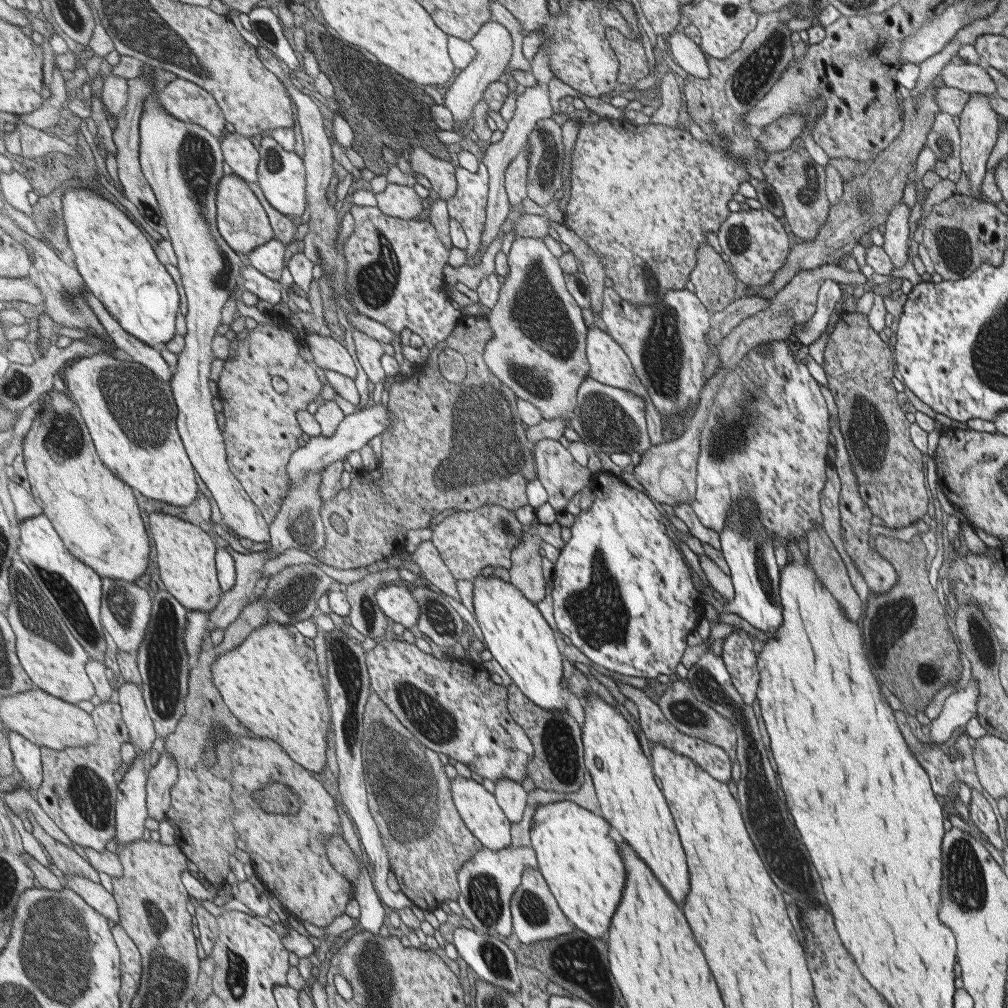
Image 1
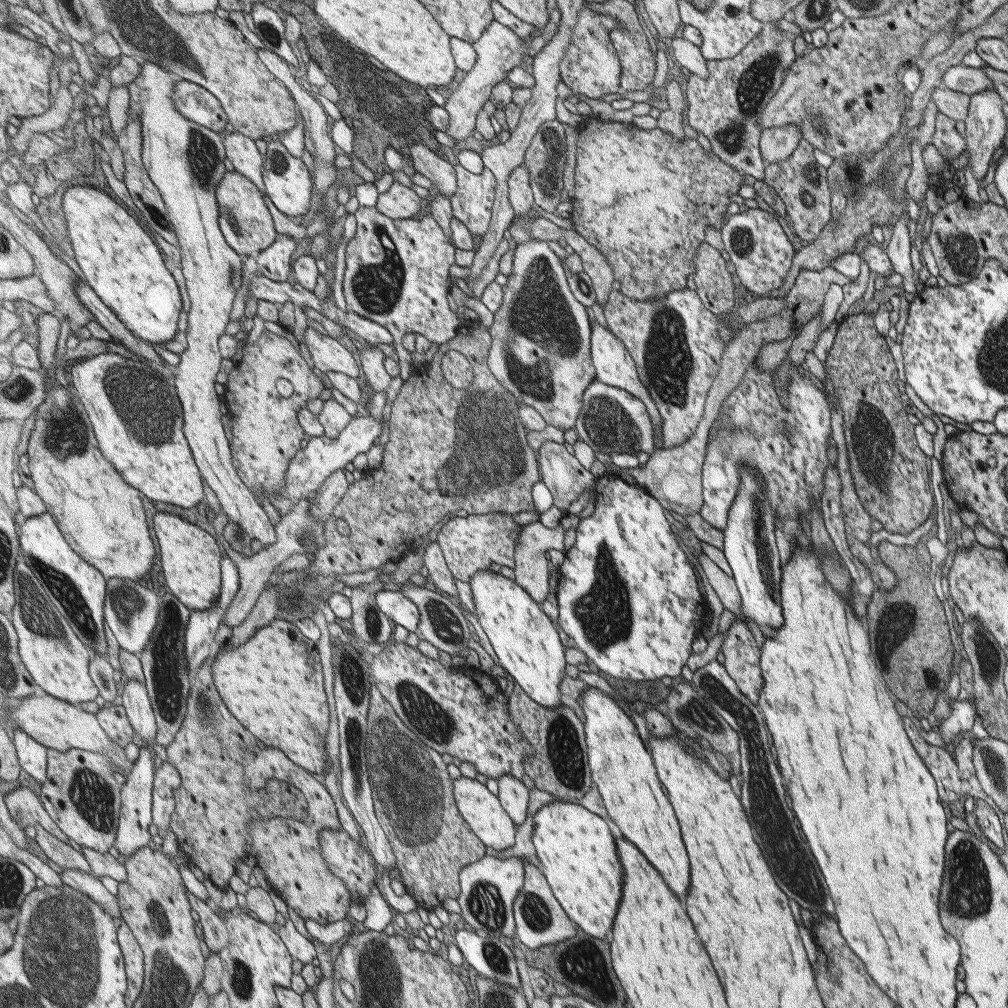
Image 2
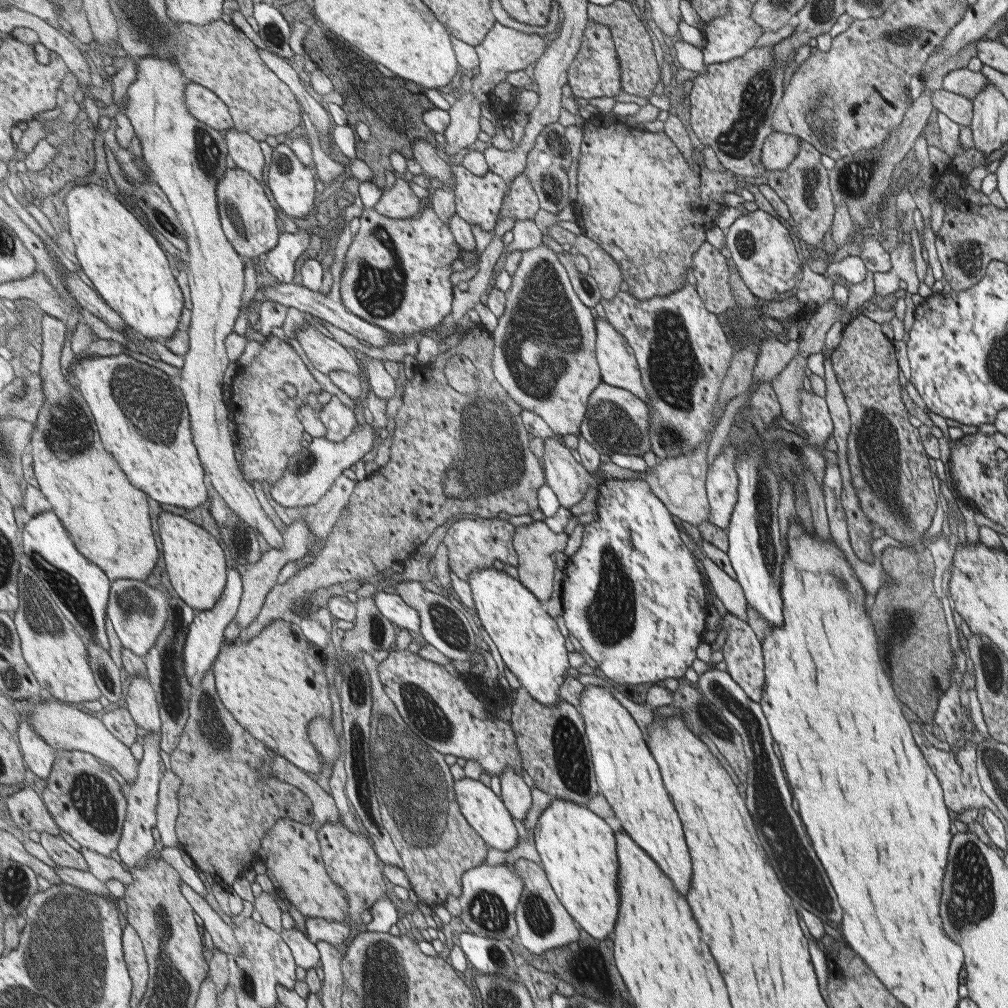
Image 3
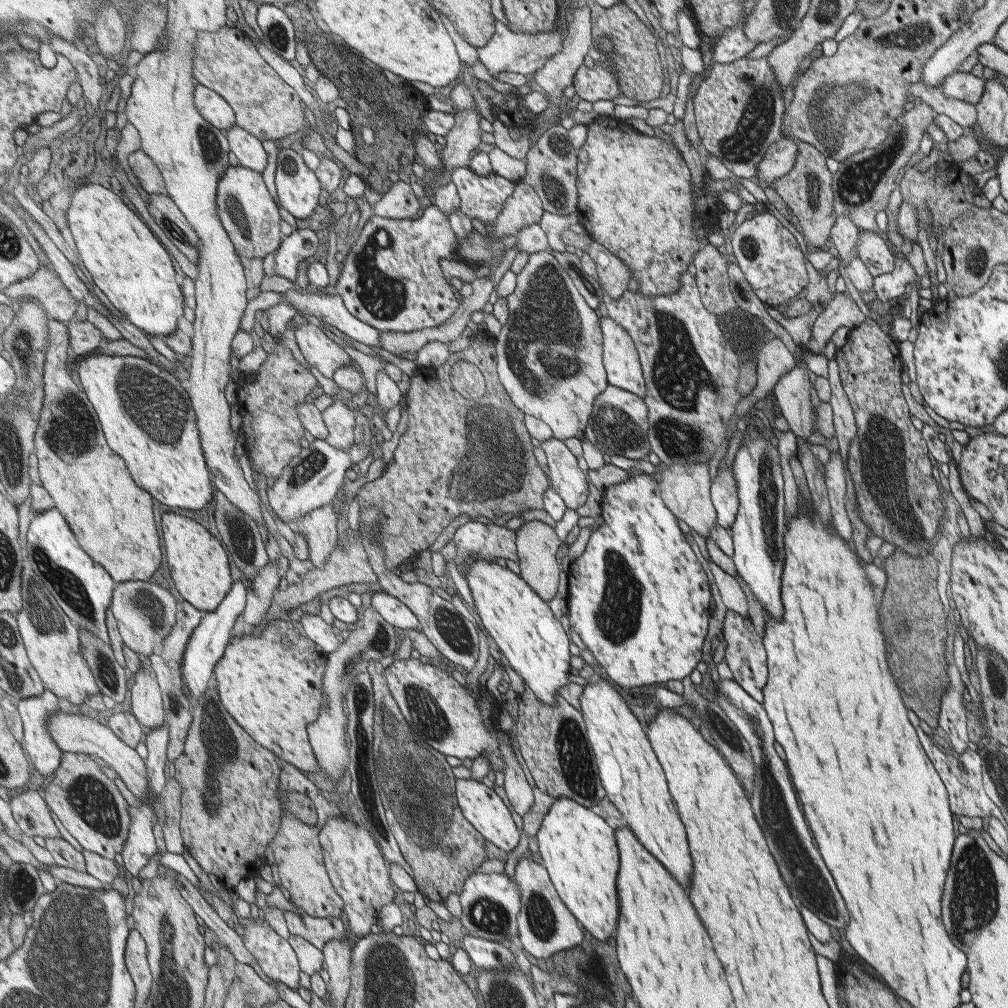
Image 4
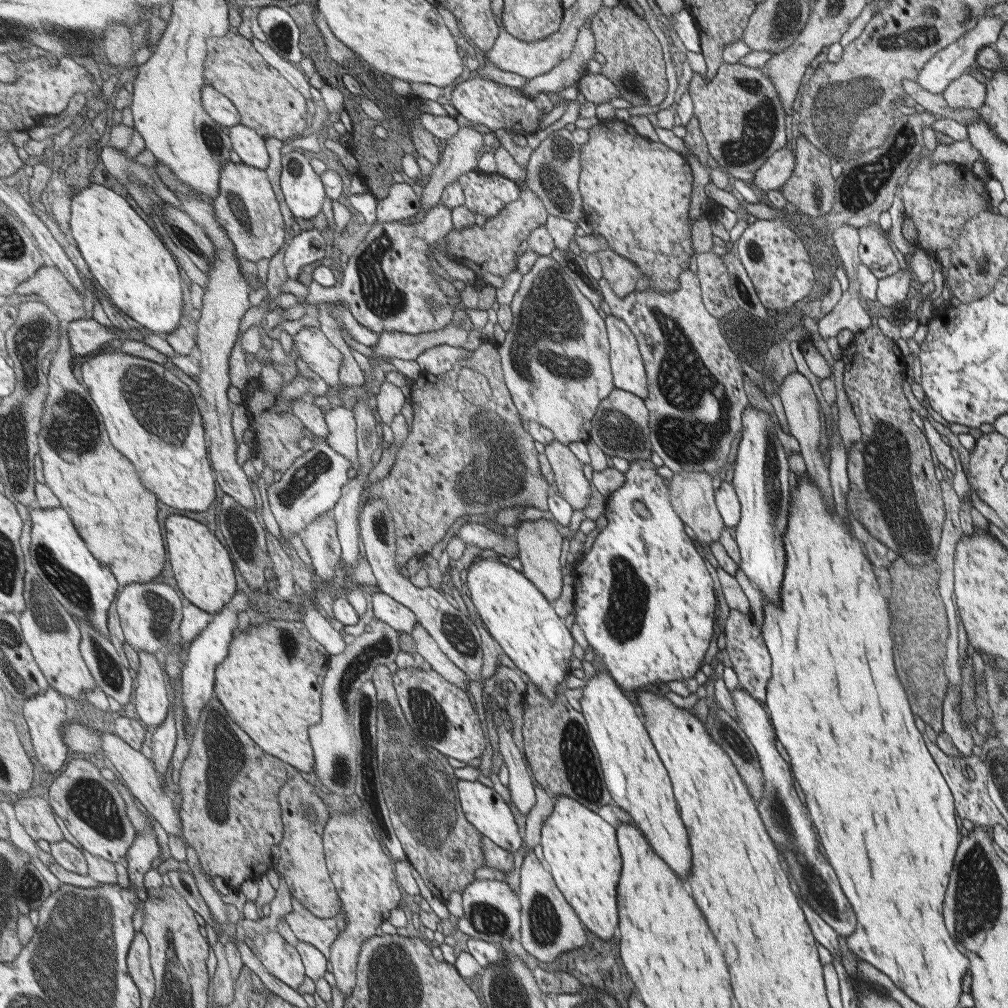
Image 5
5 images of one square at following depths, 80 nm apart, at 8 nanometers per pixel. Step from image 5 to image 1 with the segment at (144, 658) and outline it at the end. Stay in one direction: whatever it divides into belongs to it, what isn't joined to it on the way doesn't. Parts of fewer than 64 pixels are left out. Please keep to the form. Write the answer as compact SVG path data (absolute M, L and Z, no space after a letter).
M133 683L116 687L118 702L122 706L123 718L127 723L131 740L138 753L147 754L153 748L158 734L151 718L142 688Z

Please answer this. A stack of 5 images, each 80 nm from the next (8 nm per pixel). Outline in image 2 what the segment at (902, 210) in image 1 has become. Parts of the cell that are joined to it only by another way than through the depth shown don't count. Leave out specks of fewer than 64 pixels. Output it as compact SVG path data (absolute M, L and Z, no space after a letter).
M903 211L899 215L895 225L891 225L892 234L885 248L886 255L890 260L890 272L897 272L902 276L902 286L904 294L907 297L915 294L915 281L913 281L913 270L911 269L911 261L909 260L909 236L906 223L908 220L907 211Z

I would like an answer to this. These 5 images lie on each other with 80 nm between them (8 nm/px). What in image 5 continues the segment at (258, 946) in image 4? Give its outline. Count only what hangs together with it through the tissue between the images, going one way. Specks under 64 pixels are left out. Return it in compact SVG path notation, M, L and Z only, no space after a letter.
M268 932L259 934L253 941L257 956L277 978L293 988L305 982L305 963L299 952L281 934Z

